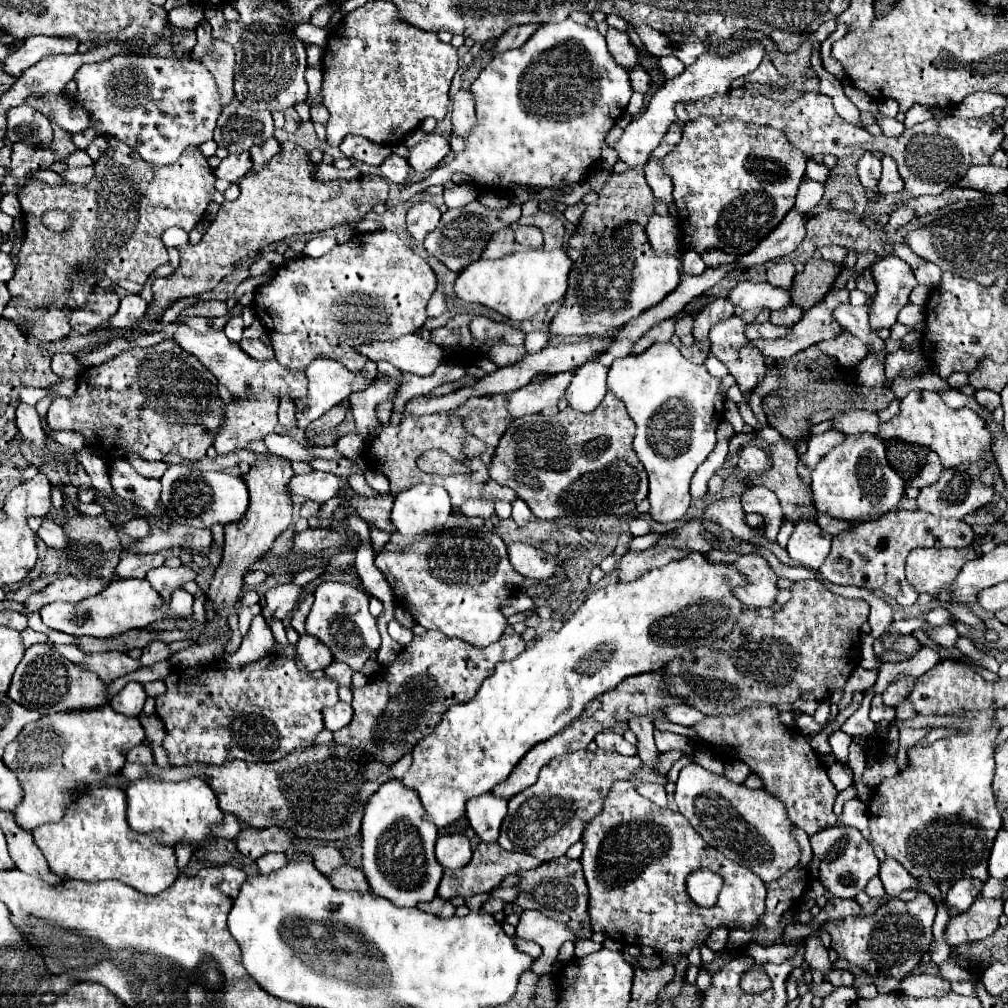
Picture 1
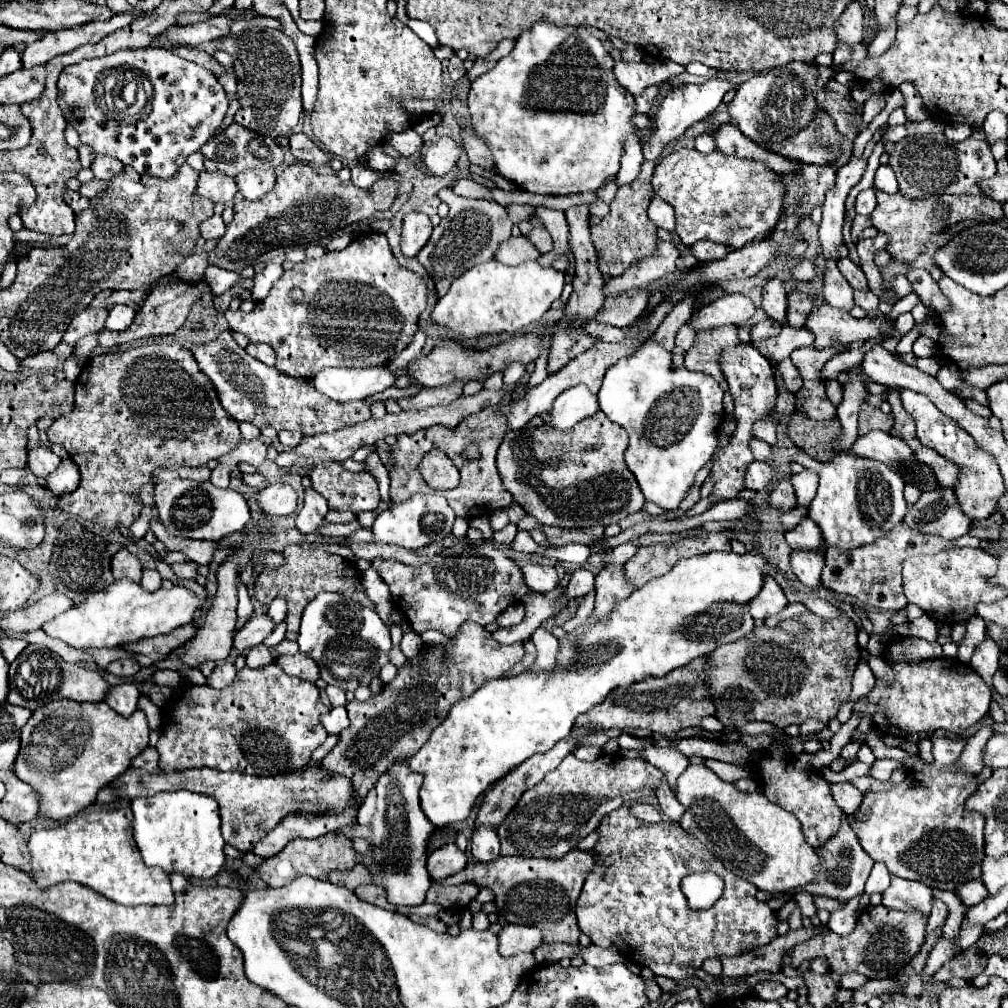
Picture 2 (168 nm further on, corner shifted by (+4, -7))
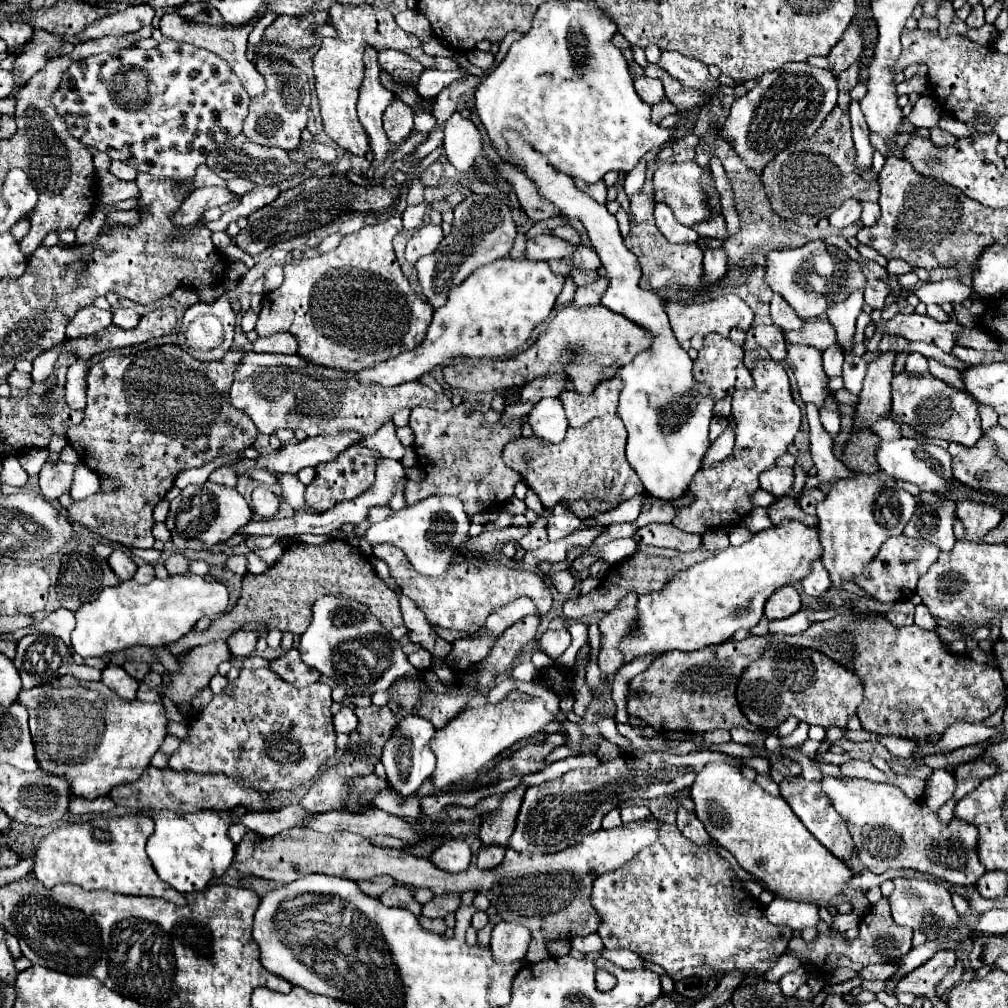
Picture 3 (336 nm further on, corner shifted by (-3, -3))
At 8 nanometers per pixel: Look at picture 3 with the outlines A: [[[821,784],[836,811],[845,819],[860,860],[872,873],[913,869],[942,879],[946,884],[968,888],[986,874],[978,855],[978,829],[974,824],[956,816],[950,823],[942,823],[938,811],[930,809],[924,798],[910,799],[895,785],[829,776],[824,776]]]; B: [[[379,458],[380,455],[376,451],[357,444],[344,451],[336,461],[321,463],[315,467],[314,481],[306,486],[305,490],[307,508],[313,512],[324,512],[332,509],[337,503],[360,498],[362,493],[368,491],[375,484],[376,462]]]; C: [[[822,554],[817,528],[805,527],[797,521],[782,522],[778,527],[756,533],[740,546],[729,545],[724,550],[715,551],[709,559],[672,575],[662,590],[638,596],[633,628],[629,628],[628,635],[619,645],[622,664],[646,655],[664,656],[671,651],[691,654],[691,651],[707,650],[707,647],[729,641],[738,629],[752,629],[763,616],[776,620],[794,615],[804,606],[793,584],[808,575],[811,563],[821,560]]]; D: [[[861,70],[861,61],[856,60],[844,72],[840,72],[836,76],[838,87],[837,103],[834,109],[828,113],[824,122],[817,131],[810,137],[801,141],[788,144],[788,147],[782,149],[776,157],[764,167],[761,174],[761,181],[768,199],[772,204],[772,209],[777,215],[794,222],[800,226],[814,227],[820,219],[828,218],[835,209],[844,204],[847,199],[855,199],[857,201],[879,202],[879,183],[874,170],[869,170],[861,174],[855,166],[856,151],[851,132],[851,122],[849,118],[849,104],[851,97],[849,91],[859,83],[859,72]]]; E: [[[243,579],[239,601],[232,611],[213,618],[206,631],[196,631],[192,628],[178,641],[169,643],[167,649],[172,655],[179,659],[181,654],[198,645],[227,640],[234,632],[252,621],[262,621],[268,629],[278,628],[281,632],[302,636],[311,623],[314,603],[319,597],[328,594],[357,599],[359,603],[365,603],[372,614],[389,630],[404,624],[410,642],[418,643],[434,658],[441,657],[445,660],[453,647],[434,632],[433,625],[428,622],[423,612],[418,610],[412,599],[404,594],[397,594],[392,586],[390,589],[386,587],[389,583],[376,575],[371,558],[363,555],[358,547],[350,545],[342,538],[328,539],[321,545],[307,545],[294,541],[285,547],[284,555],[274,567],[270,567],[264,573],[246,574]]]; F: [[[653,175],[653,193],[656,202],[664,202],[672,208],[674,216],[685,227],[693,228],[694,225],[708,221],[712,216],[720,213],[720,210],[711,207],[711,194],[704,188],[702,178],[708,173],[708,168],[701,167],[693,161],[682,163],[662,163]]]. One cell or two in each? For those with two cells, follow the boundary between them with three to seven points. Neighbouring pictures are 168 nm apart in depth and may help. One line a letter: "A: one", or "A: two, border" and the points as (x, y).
A: one
B: one
C: two, border (792, 584), (783, 584), (765, 601), (763, 607), (764, 615)
D: one
E: two, border (399, 594), (398, 607), (403, 623)
F: one

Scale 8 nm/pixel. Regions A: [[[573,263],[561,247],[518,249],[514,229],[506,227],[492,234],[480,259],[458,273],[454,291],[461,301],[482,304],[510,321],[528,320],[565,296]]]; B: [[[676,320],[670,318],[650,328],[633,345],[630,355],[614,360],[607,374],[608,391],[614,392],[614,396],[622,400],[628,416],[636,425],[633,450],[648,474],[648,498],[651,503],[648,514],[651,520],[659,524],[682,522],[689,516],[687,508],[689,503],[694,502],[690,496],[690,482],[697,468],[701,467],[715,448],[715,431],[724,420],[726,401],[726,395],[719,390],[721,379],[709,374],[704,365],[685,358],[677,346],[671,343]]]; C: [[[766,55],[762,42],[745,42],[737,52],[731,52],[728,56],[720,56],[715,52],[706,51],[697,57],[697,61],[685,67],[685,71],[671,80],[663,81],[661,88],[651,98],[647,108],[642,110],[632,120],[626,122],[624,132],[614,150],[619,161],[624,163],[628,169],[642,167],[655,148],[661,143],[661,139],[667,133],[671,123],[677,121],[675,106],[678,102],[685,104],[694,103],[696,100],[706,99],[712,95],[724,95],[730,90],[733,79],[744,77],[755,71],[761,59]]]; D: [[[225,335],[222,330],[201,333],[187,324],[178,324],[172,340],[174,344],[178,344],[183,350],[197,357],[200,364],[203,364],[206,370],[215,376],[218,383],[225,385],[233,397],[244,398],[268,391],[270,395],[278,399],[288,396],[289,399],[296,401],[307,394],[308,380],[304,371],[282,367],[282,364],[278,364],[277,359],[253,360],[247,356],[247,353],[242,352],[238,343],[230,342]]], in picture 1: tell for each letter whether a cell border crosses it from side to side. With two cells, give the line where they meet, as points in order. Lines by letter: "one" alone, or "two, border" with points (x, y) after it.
A: two, border (517, 249), (497, 258), (481, 258)
B: two, border (670, 341), (655, 342), (642, 352), (630, 355)
C: one
D: one

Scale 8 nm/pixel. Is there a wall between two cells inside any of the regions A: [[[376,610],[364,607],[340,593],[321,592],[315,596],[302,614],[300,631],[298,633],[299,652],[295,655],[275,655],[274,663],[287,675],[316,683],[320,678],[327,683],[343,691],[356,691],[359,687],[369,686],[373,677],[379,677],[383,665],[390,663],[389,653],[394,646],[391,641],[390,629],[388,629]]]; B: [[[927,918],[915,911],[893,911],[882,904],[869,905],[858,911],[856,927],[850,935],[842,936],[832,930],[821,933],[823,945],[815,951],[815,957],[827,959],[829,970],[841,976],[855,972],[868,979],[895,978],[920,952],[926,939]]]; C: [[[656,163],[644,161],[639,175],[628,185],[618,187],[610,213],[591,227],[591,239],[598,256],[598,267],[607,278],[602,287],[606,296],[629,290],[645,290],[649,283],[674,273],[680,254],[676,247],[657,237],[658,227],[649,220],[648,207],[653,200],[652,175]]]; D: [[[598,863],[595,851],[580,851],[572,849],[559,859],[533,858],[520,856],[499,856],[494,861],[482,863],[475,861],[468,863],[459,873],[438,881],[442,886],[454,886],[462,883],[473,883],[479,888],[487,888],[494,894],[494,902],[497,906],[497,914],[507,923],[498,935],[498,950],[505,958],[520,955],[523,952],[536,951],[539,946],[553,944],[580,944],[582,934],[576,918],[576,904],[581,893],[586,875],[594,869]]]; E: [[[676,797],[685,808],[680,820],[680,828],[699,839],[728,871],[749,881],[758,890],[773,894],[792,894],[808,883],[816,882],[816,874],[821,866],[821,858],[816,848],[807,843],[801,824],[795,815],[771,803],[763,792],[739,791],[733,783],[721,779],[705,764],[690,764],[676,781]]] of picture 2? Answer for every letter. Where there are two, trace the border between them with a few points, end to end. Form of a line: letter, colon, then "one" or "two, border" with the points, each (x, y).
A: two, border (299, 652), (308, 656), (315, 663), (320, 677)
B: one
C: two, border (660, 239), (657, 242), (654, 254), (633, 263), (621, 274), (607, 278)
D: two, border (509, 924), (529, 924), (538, 928), (542, 937), (540, 945)
E: one

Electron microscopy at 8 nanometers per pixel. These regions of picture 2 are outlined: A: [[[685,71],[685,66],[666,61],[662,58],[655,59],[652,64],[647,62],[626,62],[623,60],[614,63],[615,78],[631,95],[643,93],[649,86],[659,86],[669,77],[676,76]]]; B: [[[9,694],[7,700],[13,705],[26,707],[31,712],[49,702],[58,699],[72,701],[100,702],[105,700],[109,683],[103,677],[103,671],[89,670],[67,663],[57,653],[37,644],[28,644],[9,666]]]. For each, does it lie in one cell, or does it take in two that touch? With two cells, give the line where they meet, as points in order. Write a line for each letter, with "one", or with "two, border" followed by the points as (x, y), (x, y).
A: one
B: one

